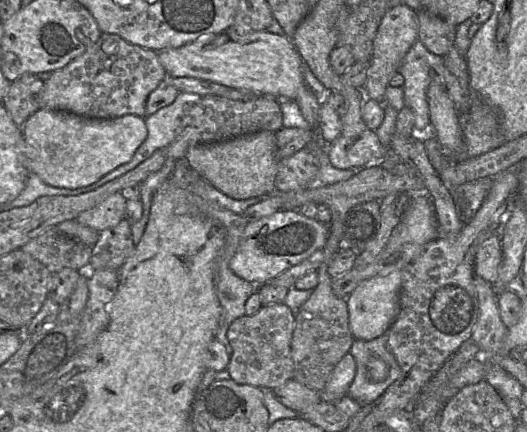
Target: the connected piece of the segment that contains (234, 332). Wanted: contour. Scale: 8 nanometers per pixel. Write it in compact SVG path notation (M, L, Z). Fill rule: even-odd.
M284 303L263 306L252 316L244 315L231 323L227 335L233 348L227 370L238 384L274 389L293 379L294 364L291 340L295 329L295 315Z

